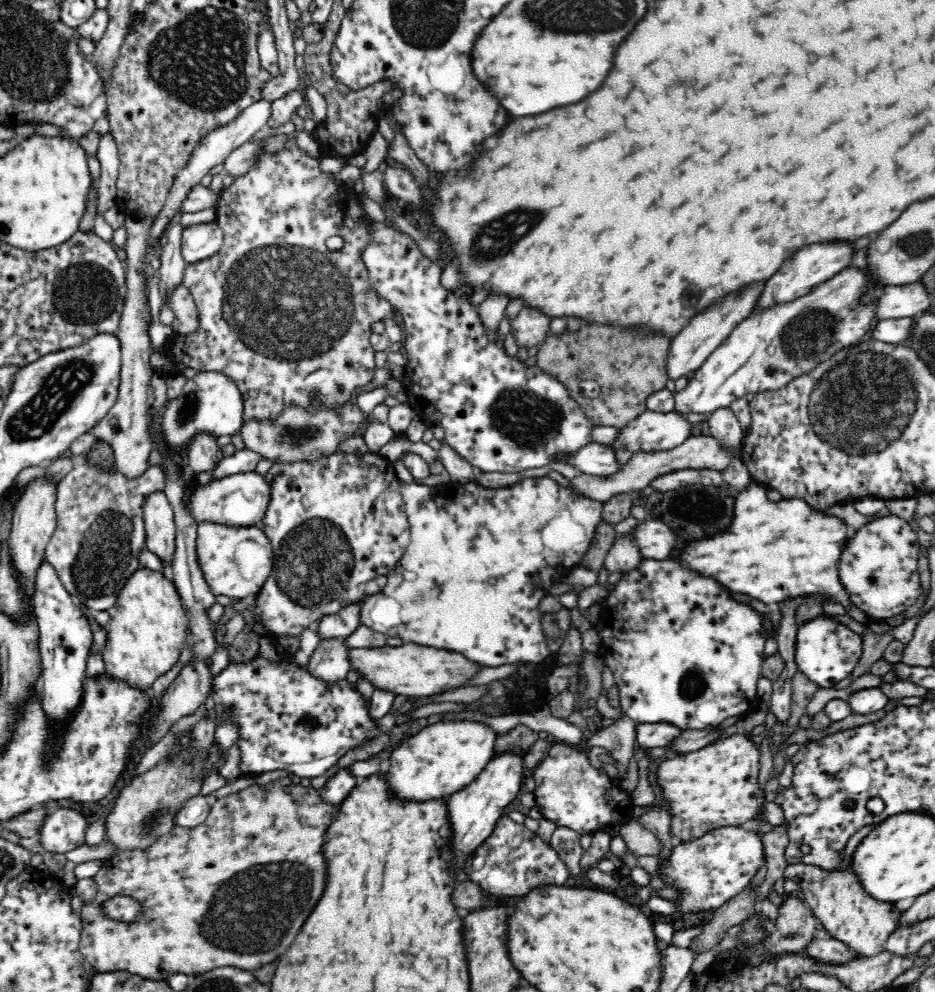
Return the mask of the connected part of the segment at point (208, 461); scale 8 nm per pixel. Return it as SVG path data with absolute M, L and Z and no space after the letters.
M196 433L187 444L187 455L190 468L201 479L207 479L223 457L217 438L210 433Z

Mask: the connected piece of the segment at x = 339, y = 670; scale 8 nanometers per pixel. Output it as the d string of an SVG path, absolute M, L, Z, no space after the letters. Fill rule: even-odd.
M341 638L322 639L317 644L307 669L314 677L334 684L346 679L350 672L350 657L348 657L350 646Z

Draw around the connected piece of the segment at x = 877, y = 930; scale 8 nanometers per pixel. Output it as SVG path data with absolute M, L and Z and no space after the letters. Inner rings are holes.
M789 864L785 868L783 876L798 884L802 896L804 896L803 901L812 909L817 920L823 924L823 934L848 945L856 953L856 958L871 957L884 951L888 935L898 928L898 920L900 920L903 910L896 907L897 903L879 901L870 897L862 888L858 875L849 866L845 869L823 869L812 864Z

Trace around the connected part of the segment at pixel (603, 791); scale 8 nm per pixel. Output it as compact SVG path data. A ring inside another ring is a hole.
M556 742L550 750L548 756L542 760L532 772L535 780L535 804L538 806L541 816L552 820L556 827L566 827L574 830L578 835L594 835L603 831L607 827L625 825L631 816L631 801L629 792L615 785L613 779L608 776L604 768L594 768L590 764L588 754L572 748L566 743Z

